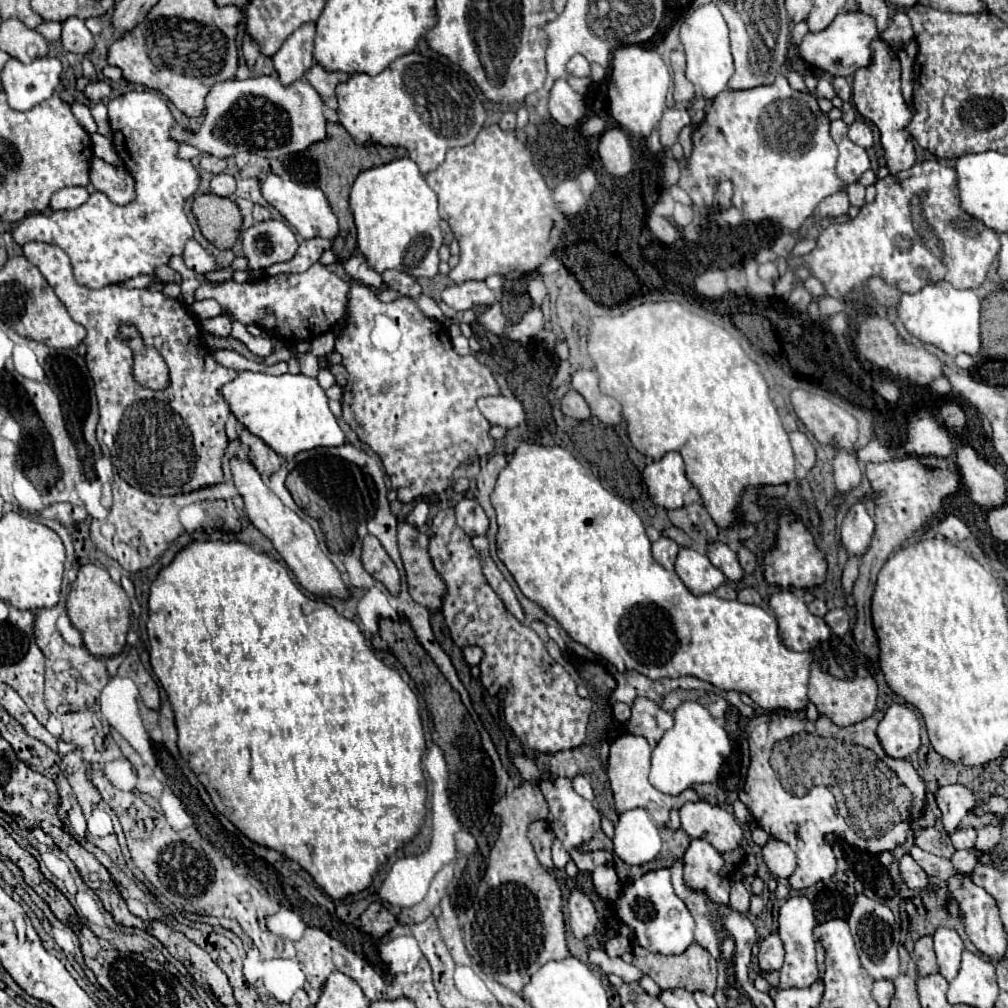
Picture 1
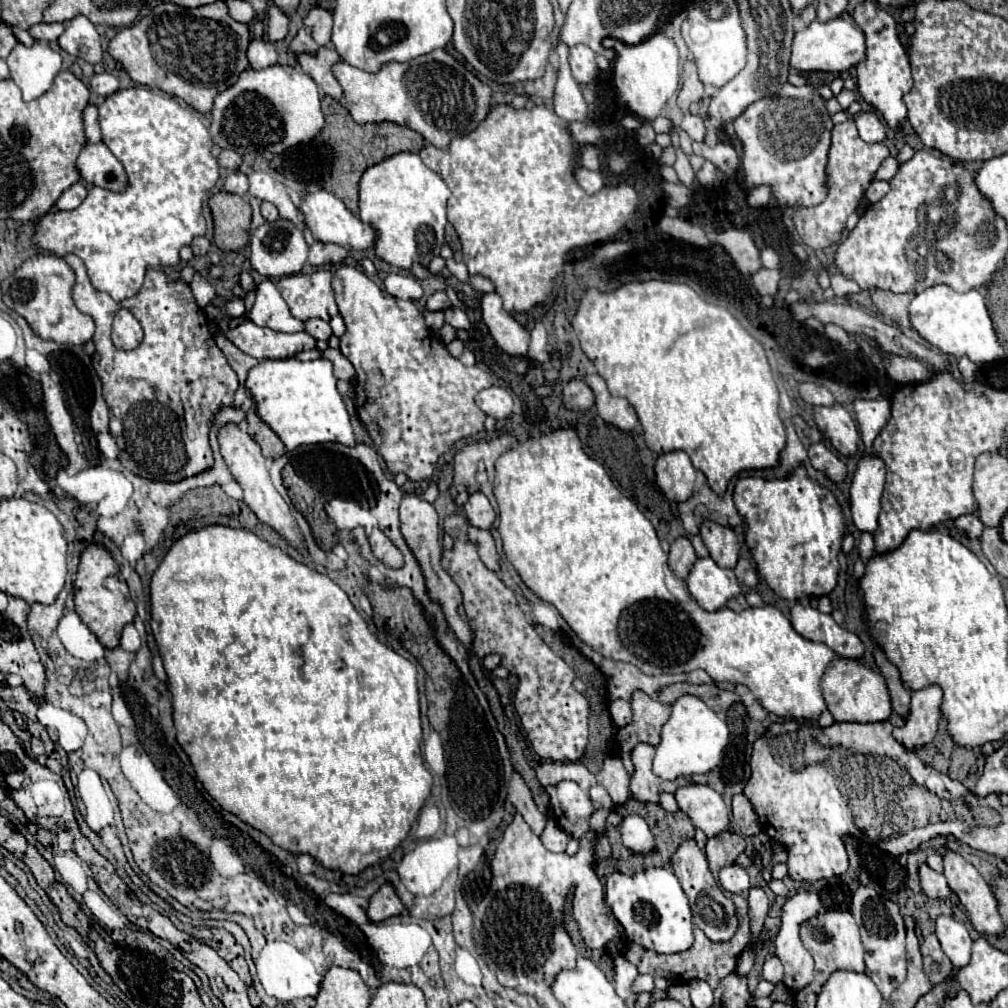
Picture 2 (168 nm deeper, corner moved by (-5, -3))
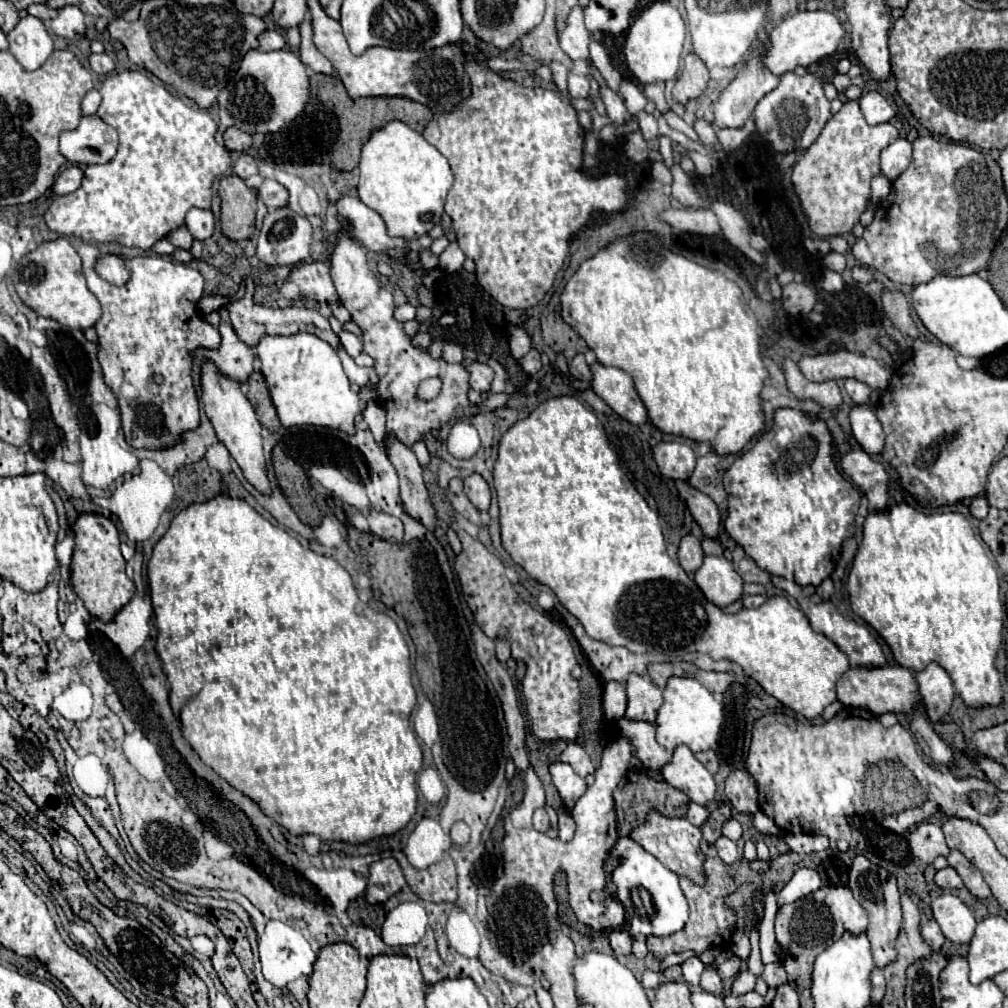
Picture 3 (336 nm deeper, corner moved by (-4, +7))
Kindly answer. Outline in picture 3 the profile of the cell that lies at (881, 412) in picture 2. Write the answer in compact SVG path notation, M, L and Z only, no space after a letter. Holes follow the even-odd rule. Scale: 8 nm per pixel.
M846 379L844 381L846 393L852 397L854 403L872 403L870 401L870 389L866 383L860 383L858 379Z

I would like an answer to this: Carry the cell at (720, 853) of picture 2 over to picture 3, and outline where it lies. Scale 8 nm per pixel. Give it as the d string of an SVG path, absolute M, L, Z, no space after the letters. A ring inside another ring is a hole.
M716 803L716 807L712 807L710 811L710 817L700 825L700 831L702 831L702 841L700 841L700 851L704 855L704 885L696 885L692 879L688 877L680 877L680 887L686 895L686 901L688 901L688 907L690 907L690 919L688 923L684 925L682 931L678 933L672 933L672 935L666 935L666 937L652 937L648 939L648 949L652 955L658 955L658 957L666 957L670 953L678 953L678 951L694 951L696 955L712 945L718 945L718 947L726 947L728 945L728 939L730 935L734 933L734 913L730 909L726 909L724 905L724 897L734 893L736 885L732 881L732 875L728 873L728 867L722 863L722 859L718 857L716 853L716 839L720 837L722 833L722 825L730 819L730 803Z

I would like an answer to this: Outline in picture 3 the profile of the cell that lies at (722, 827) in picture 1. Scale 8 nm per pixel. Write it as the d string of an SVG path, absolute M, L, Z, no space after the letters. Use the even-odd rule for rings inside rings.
M684 745L672 751L670 763L666 763L660 773L666 783L684 791L694 803L708 805L716 799L716 783L712 773L708 773L708 769Z

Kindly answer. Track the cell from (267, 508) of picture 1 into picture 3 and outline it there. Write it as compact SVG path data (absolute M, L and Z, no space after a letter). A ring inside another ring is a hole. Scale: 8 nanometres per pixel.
M212 361L202 363L200 385L202 385L204 411L210 419L210 423L214 425L218 439L226 445L230 455L236 459L244 477L260 493L270 493L270 485L268 485L268 477L266 477L266 461L264 461L264 453L262 453L262 425L258 423L256 411L254 411L252 403L248 401L246 393L242 391L242 385L226 375L222 375Z

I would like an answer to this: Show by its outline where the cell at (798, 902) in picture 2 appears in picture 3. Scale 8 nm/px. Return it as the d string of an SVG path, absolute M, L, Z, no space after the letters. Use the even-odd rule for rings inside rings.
M798 869L792 879L782 887L780 895L778 895L778 905L784 905L784 903L794 903L796 899L800 897L806 897L810 893L814 893L816 889L822 887L822 881L820 881L820 875L814 871L814 869Z

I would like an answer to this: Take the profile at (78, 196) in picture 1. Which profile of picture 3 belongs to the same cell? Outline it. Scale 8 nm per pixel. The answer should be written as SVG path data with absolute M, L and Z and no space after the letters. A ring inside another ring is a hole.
M70 165L70 167L66 167L66 169L58 175L58 179L54 181L52 191L54 191L56 195L68 195L68 193L72 193L72 191L76 191L76 189L80 187L82 177L84 177L82 169L76 167L76 165Z

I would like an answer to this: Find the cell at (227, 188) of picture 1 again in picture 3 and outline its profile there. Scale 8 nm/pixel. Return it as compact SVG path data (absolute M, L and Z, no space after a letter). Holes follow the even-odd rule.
M240 155L240 159L236 161L234 165L234 173L242 179L248 179L250 175L256 175L258 173L258 165L256 165L256 159L250 157L250 155Z

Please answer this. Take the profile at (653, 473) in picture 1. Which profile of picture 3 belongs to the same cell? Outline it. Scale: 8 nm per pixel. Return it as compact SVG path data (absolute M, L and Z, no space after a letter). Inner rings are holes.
M660 441L652 453L658 463L660 473L668 479L686 481L694 471L696 455L694 455L692 447L688 447L680 441Z

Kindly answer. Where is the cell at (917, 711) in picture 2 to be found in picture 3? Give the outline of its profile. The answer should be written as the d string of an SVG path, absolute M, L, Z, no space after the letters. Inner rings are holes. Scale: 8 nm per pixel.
M930 663L926 669L916 673L916 679L930 721L940 721L948 713L956 695L956 691L952 691L950 675L938 663Z

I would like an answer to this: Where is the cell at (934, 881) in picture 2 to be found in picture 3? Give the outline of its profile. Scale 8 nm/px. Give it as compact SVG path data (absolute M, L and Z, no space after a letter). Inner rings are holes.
M946 867L946 869L938 871L934 881L942 889L960 889L960 887L964 887L964 881L960 879L960 875L952 867Z

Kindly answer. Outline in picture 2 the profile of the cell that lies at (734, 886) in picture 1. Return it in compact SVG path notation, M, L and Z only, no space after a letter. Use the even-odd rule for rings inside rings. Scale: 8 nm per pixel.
M731 865L731 867L723 867L719 873L719 881L723 885L723 889L731 891L731 893L743 893L751 889L749 883L749 875L741 865Z

